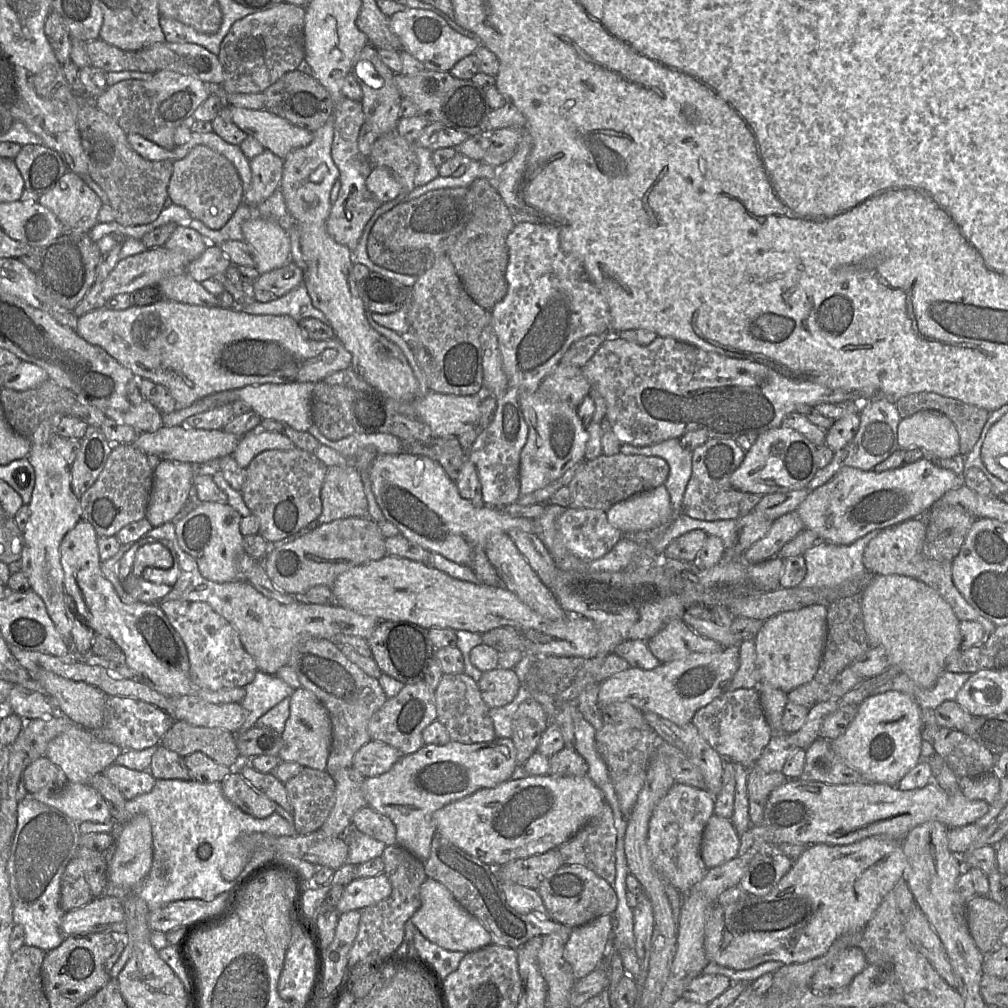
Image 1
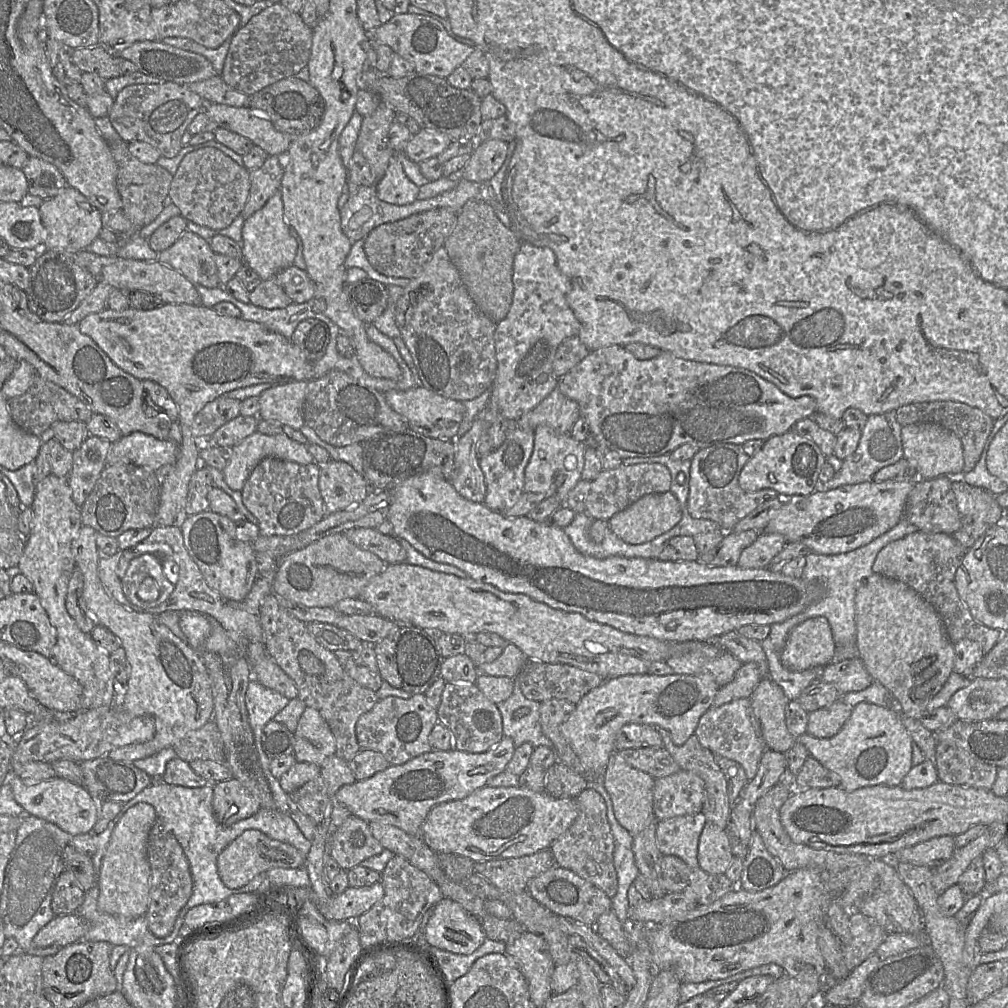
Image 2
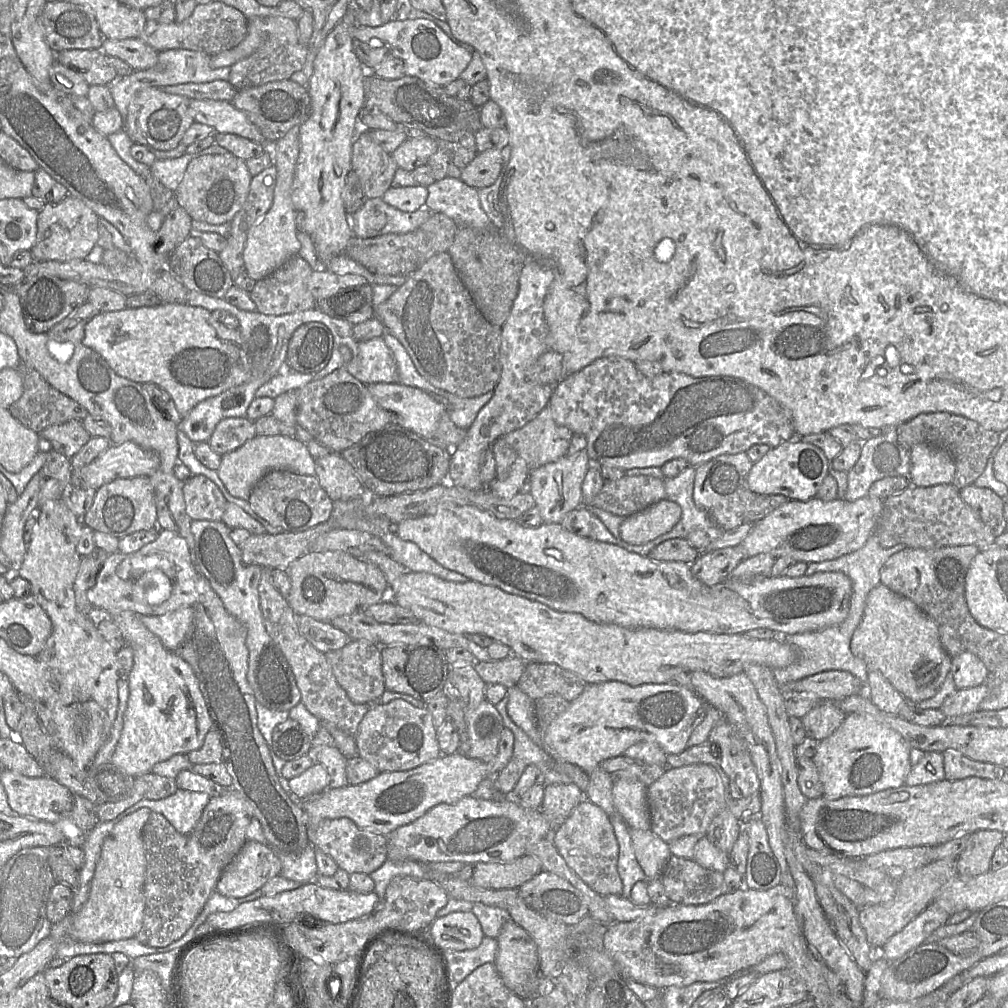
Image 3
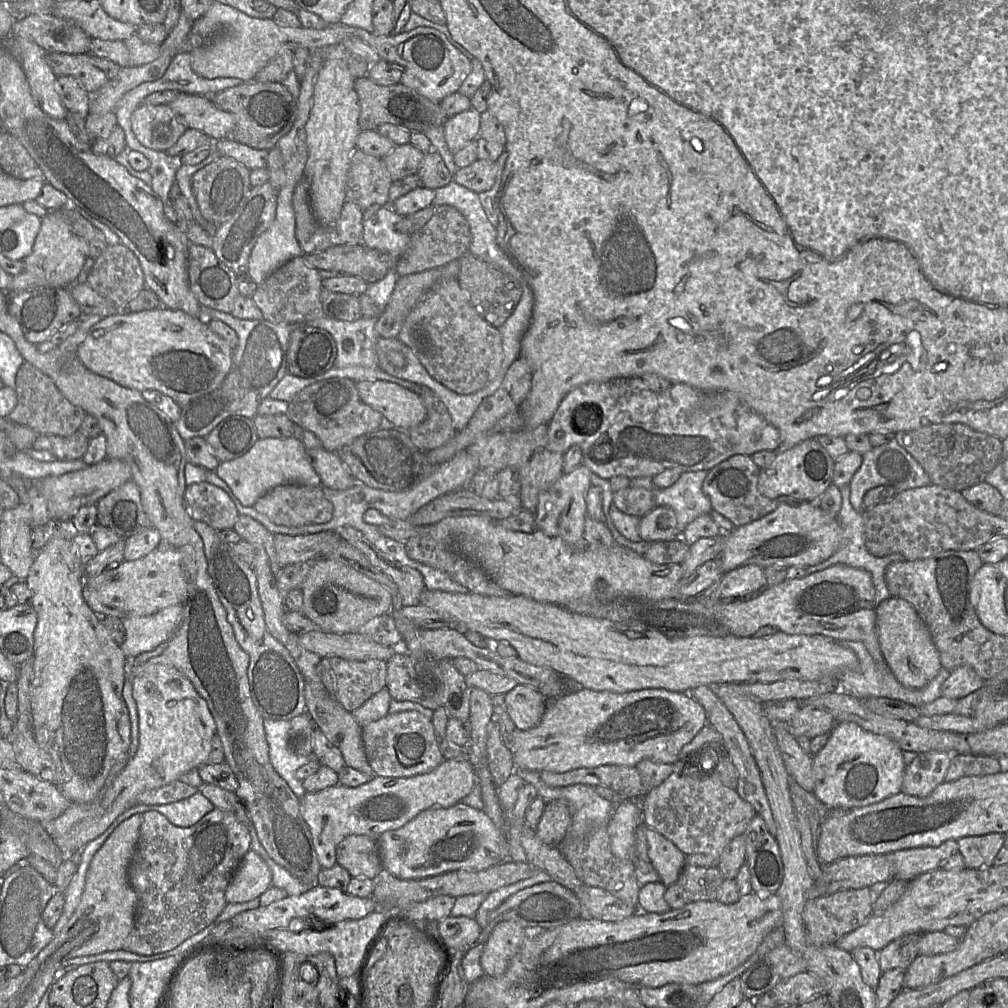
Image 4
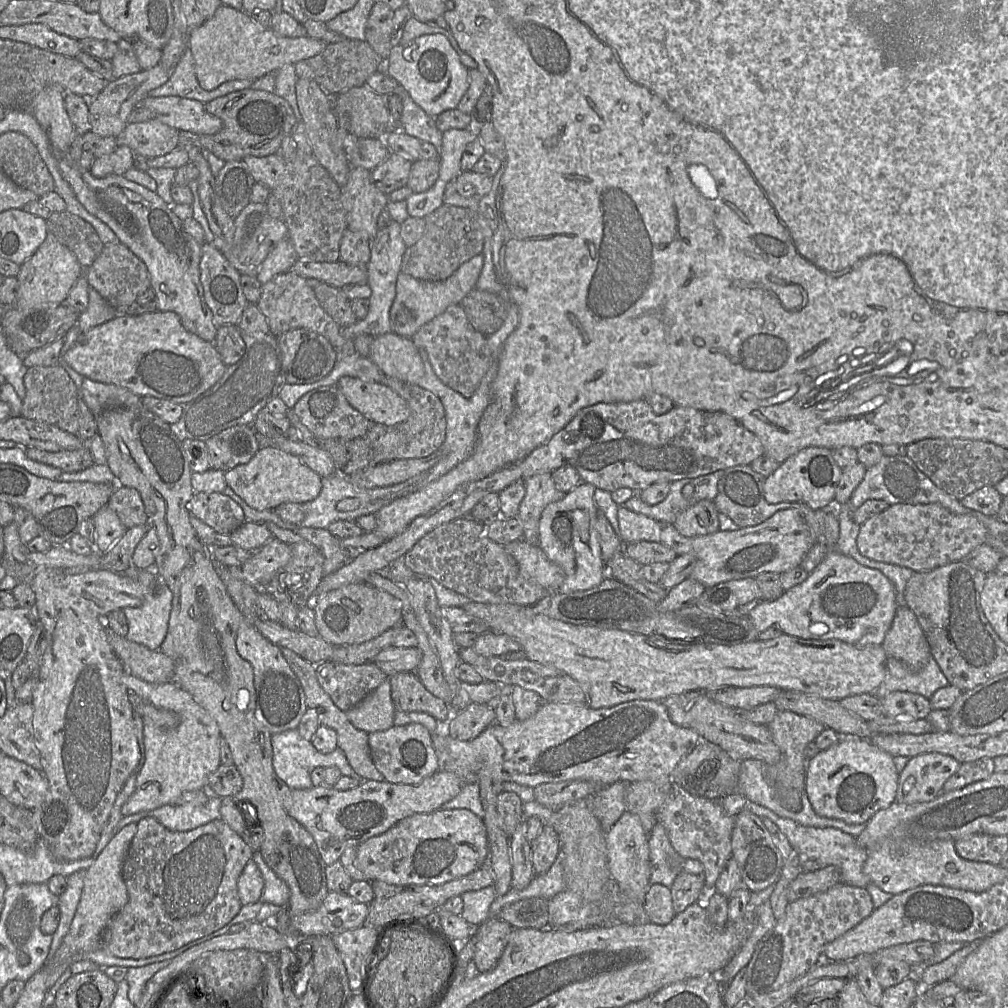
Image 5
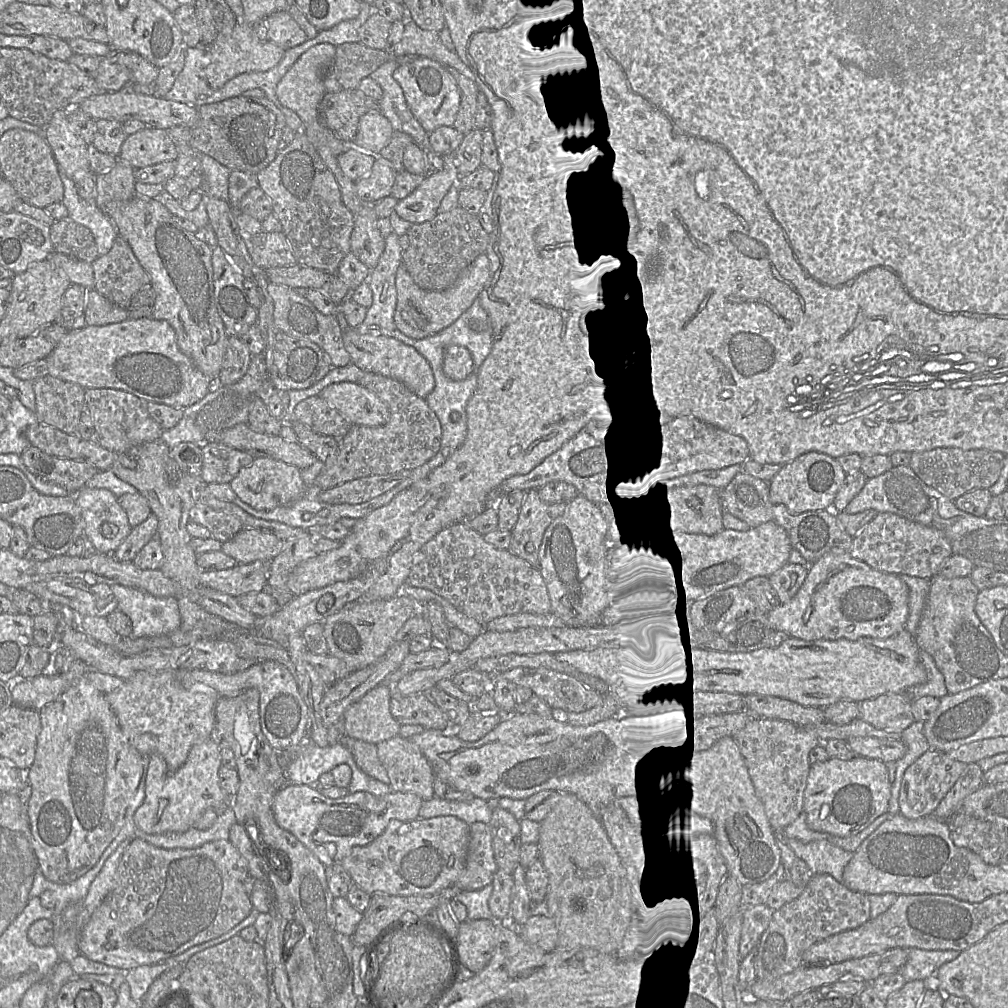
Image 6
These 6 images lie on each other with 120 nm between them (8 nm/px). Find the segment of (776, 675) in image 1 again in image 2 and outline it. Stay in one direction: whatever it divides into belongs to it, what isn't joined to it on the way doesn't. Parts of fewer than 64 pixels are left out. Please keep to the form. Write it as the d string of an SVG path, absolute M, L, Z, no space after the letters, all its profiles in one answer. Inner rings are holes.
M823 616L806 619L790 632L780 653L782 664L803 671L831 663L835 643L828 620Z

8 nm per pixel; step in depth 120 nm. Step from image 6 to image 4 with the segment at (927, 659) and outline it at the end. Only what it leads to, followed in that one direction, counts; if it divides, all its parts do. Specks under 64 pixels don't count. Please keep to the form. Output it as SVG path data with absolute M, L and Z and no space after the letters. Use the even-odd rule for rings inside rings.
M843 640L837 641L843 647L852 650L858 659L858 664L854 669L845 670L839 674L839 687L859 698L887 697L901 700L913 706L930 703L941 696L941 685L950 676L951 671L941 667L938 674L924 687L919 689L907 688L903 686L895 677L889 666L883 663L875 663L870 656L866 646L859 641Z

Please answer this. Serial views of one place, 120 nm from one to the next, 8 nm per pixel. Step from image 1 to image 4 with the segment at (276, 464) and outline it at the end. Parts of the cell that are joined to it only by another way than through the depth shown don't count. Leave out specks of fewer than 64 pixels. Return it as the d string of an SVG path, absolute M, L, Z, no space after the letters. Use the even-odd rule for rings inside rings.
M299 484L279 485L260 497L254 508L266 515L273 523L287 527L300 527L309 524L323 524L333 517L334 507L323 492L323 486Z

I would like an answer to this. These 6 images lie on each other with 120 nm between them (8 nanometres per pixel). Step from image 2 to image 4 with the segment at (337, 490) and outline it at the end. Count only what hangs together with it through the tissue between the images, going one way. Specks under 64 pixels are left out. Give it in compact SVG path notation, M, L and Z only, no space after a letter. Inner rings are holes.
M321 447L306 449L306 456L320 476L323 487L346 490L355 485L355 478L336 452L329 452Z

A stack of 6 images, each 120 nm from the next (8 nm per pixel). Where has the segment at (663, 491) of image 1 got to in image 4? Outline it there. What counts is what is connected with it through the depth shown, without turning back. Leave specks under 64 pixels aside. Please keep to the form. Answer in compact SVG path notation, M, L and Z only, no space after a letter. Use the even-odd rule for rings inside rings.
M655 506L640 518L639 534L644 541L671 541L679 538L675 511L669 506Z

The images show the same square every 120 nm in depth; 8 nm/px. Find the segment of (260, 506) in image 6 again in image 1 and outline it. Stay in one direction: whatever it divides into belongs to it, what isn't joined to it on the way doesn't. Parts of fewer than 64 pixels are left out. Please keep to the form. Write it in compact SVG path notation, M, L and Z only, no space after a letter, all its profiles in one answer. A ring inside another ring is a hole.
M259 428L241 437L232 456L239 467L246 469L252 459L263 451L291 450L295 447L287 436Z

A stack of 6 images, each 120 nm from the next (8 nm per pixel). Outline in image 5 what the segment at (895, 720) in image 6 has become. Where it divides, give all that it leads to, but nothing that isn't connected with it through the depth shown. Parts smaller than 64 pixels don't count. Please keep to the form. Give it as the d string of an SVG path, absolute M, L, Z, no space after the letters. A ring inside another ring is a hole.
M895 691L881 700L883 715L903 719L923 719L933 710L929 699L915 693Z

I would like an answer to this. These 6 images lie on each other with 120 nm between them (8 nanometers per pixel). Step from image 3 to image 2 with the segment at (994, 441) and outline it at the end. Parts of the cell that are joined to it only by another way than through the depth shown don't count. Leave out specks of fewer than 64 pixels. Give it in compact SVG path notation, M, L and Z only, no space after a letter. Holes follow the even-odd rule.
M956 401L916 402L900 406L895 410L896 419L901 426L933 422L944 426L955 433L962 442L964 472L972 470L980 459L994 421L990 415L976 407Z

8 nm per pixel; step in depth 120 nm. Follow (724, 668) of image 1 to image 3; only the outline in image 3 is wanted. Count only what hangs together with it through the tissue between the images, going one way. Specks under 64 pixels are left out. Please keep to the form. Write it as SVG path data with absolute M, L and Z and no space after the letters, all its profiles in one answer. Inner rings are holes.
M608 681L602 683L594 683L594 684L587 684L583 692L573 701L570 702L569 707L561 713L558 717L556 717L548 726L546 733L545 733L545 742L549 745L557 755L570 764L576 765L580 767L589 778L589 784L585 791L585 797L595 803L596 805L600 806L608 816L615 814L618 817L619 814L617 813L614 803L613 803L613 796L612 796L612 787L614 779L611 775L606 772L601 764L610 758L614 758L616 756L624 755L625 751L632 745L638 742L653 742L659 745L667 754L680 754L688 747L688 740L695 729L695 727L703 720L708 710L708 706L712 706L708 704L703 698L701 698L694 689L676 684L674 682L669 683L646 683L639 686L631 686L623 682L619 681Z

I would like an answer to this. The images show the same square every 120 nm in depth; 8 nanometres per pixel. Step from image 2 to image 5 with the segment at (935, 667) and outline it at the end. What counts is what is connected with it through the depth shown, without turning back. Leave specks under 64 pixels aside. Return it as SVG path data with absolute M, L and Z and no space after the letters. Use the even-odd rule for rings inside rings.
M898 606L892 625L881 645L888 658L897 659L913 672L921 671L929 662L929 659L933 658L927 638L916 616L908 606Z

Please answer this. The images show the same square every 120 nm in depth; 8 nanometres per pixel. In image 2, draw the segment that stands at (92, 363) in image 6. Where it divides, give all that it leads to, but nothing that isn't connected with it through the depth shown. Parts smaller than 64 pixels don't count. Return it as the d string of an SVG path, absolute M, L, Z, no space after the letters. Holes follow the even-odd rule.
M165 304L153 310L127 308L121 311L104 309L79 322L80 332L90 337L120 369L139 380L150 380L164 387L178 408L182 441L173 471L161 481L155 526L178 526L188 517L185 505L188 485L199 468L200 457L191 432L195 416L204 406L222 394L261 383L288 383L313 379L314 364L310 363L291 339L270 331L260 323L219 315L213 308L188 304Z

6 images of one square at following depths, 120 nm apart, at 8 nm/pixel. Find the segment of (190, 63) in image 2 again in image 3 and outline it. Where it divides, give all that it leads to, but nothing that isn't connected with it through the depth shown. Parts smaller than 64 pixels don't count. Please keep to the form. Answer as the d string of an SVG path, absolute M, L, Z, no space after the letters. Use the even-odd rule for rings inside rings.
M103 38L101 50L105 55L122 59L134 71L148 70L158 65L159 52L139 38Z

